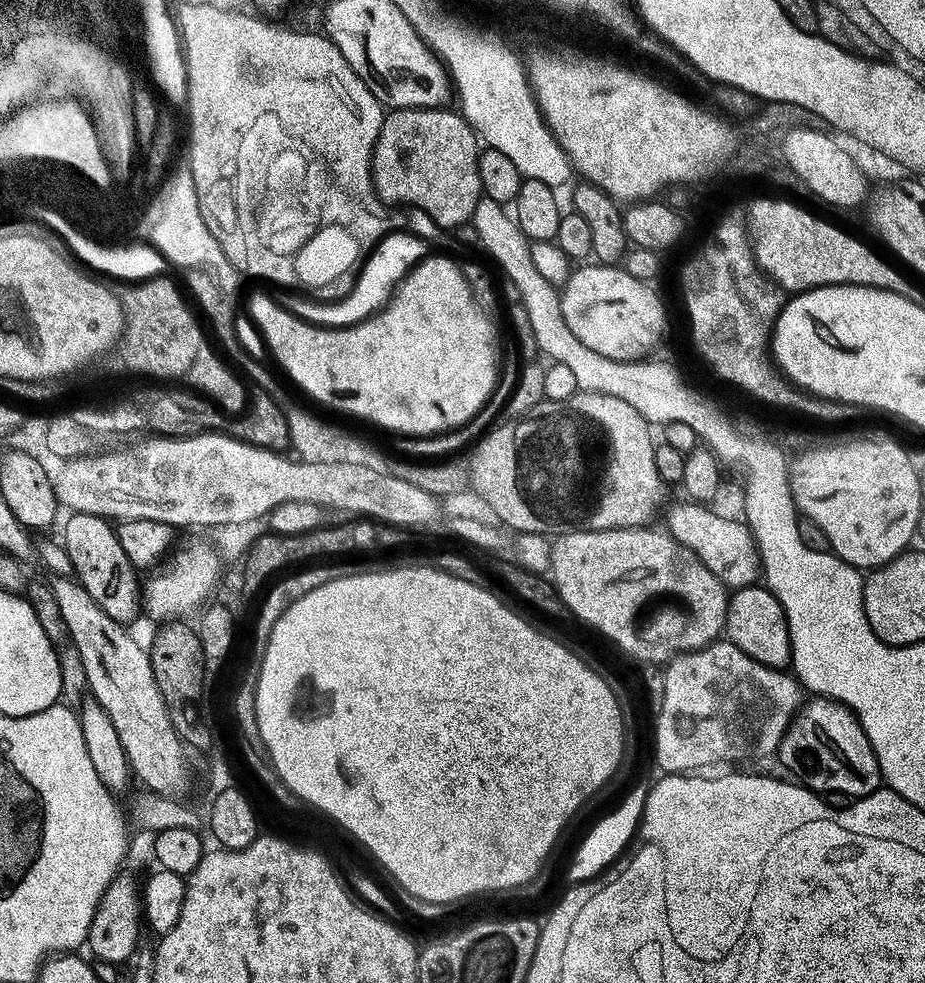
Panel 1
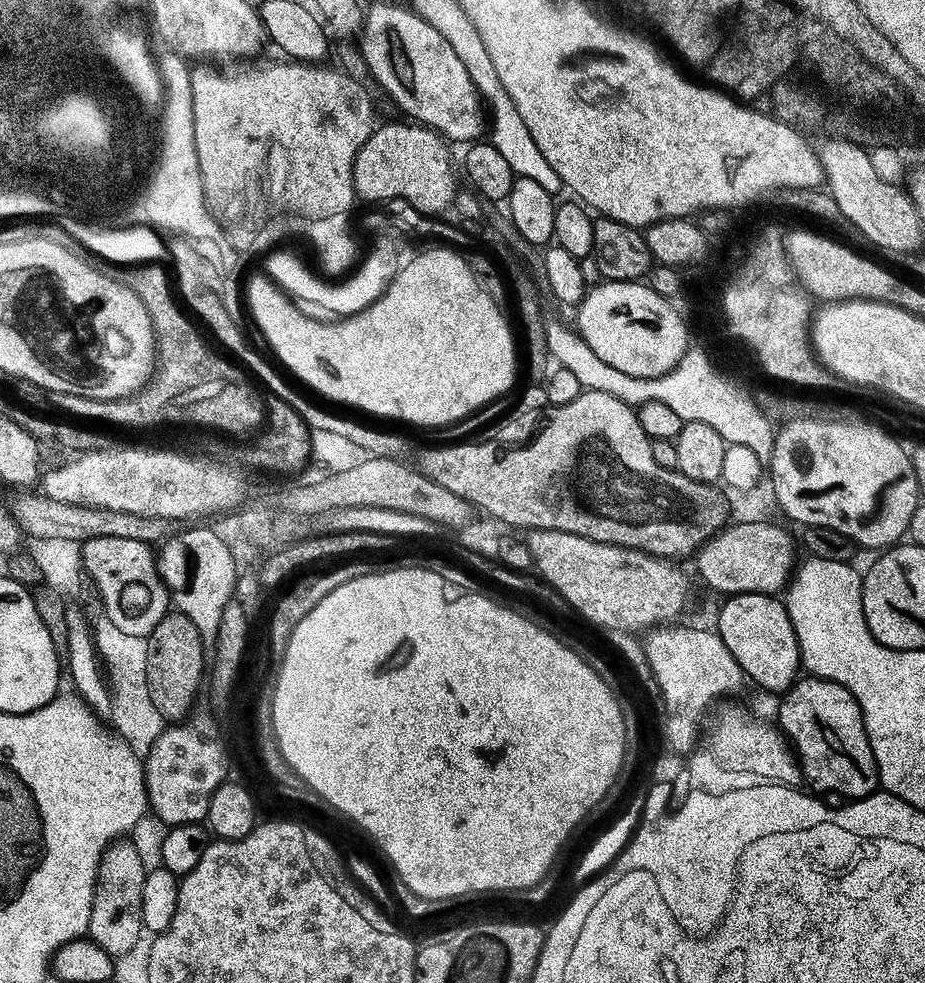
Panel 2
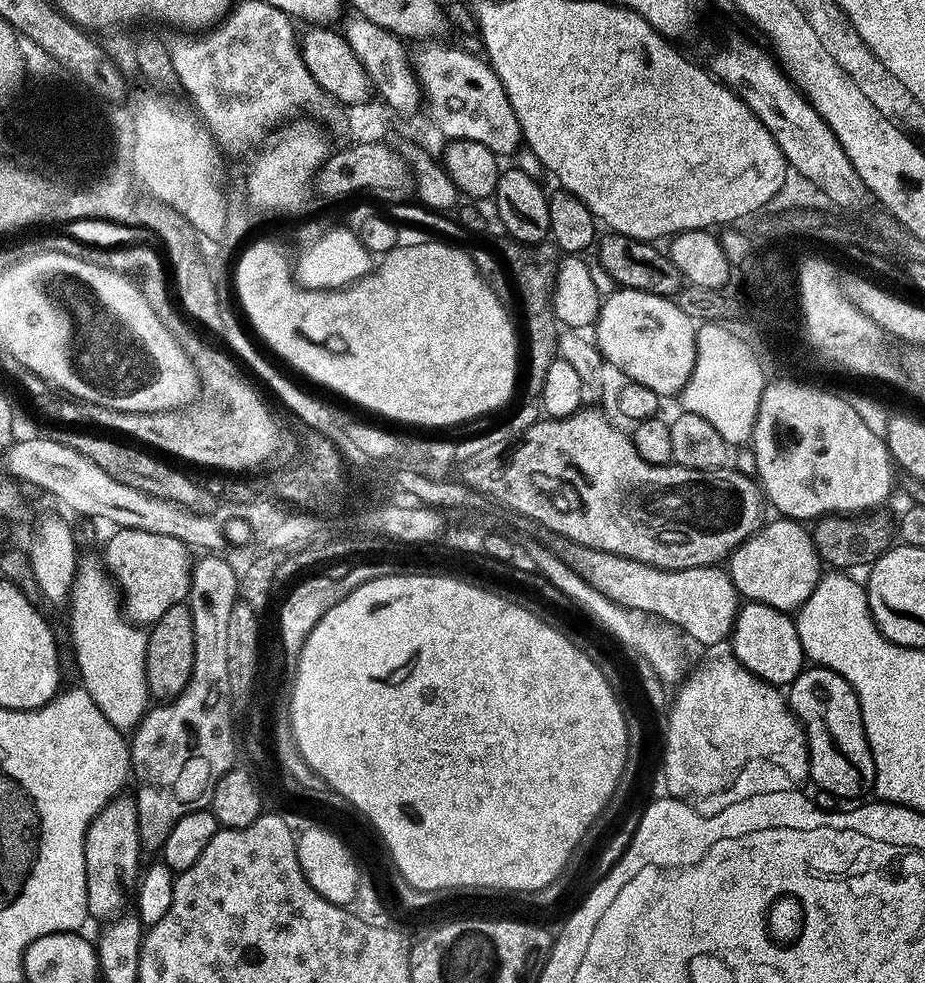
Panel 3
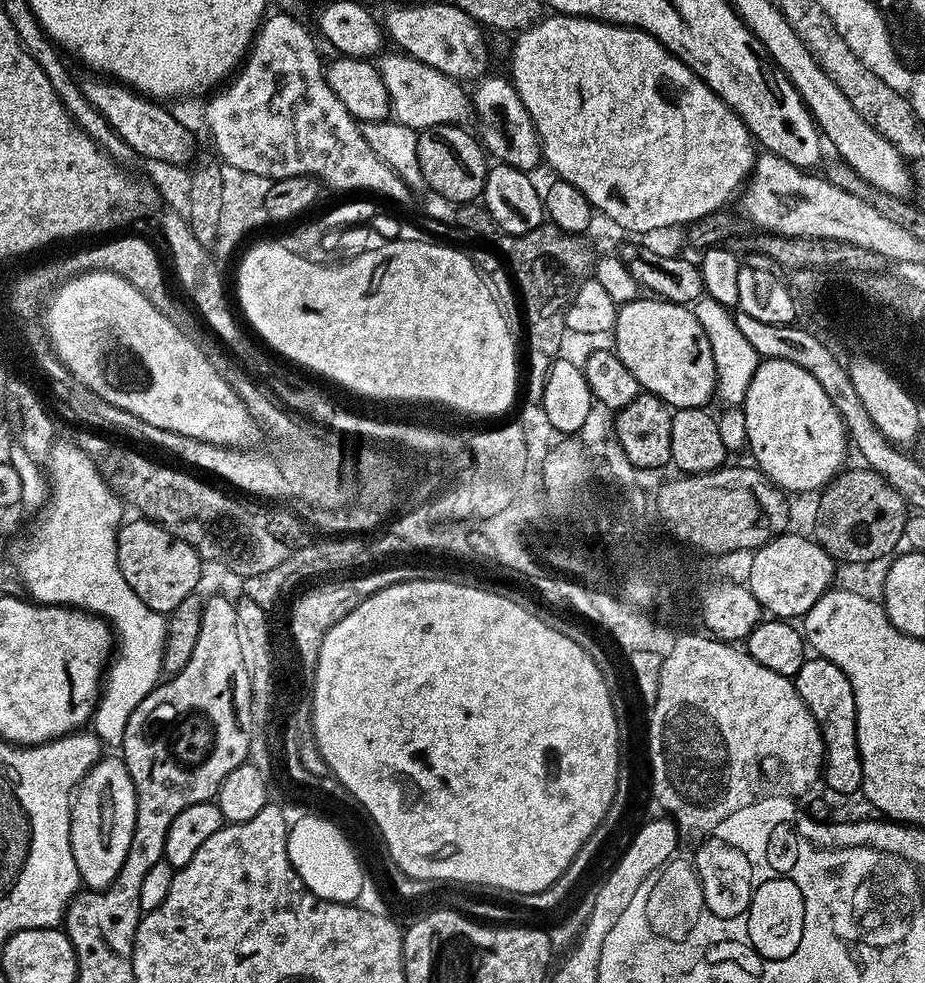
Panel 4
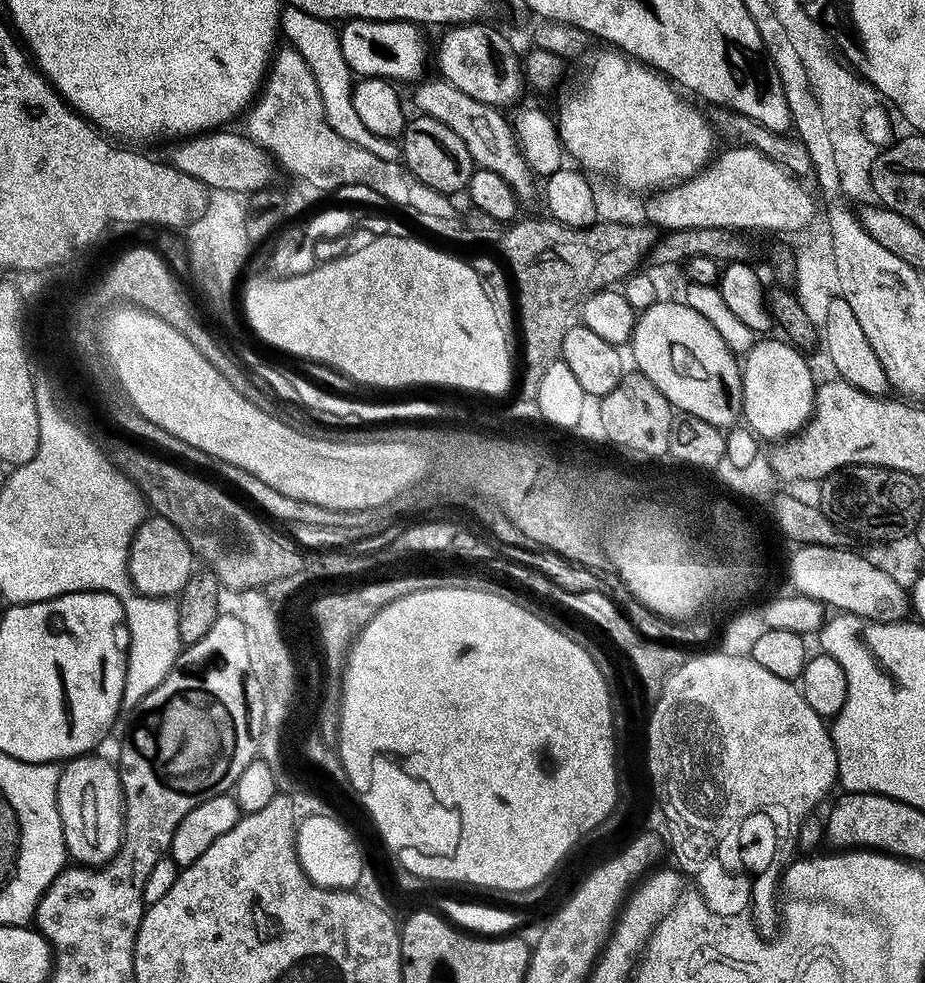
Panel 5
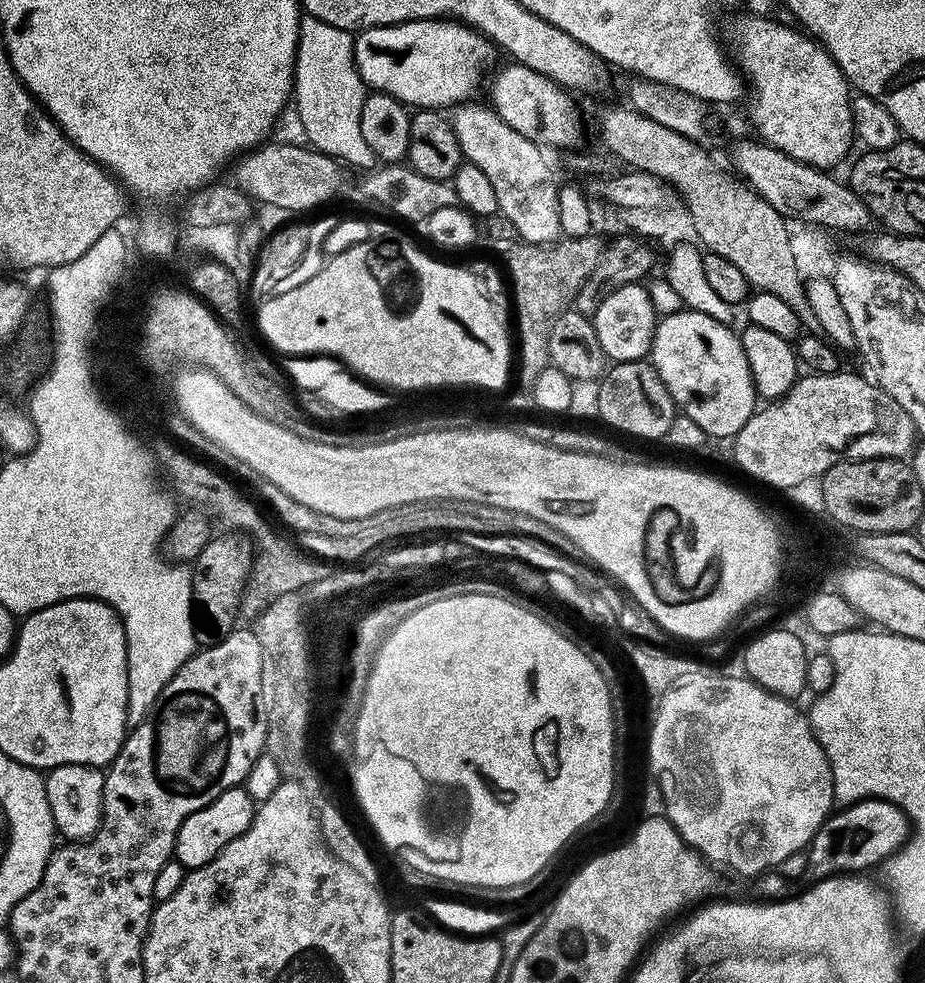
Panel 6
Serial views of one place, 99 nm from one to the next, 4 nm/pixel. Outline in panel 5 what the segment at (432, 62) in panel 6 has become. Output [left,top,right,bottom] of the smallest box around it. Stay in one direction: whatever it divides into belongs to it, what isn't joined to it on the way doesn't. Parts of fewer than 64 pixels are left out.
[338,20,430,82]

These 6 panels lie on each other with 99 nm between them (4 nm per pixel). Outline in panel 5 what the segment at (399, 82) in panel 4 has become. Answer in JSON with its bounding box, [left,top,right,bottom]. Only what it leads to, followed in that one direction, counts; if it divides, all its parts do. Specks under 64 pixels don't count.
[412,79,538,201]

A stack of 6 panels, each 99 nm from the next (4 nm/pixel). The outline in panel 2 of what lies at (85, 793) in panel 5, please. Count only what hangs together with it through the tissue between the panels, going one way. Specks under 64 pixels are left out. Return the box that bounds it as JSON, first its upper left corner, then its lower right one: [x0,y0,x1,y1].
[86,839,147,958]

